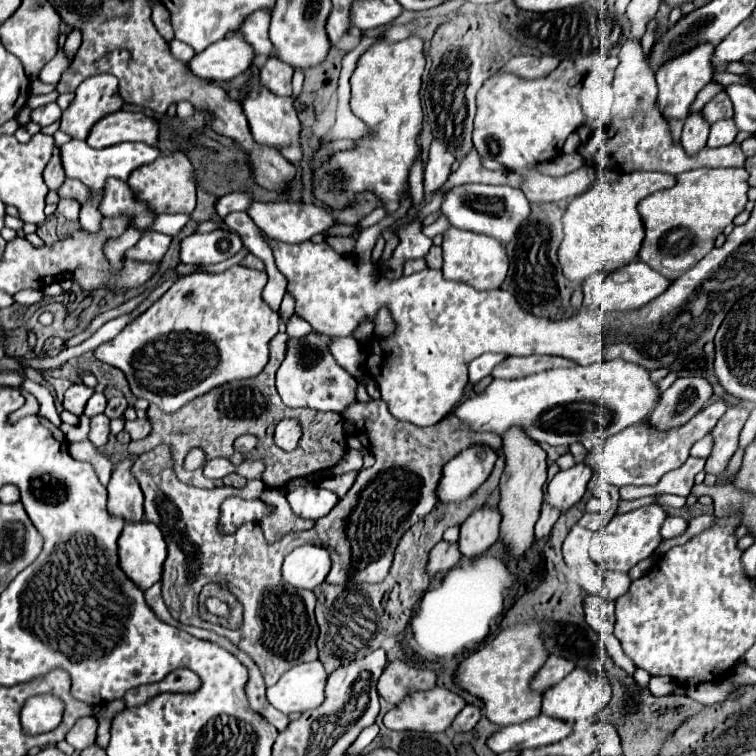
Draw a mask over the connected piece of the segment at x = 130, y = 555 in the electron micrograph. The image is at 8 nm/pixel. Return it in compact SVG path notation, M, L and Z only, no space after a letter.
M127 522L119 536L119 568L137 584L151 588L161 580L161 568L167 558L167 544L161 530L151 522Z

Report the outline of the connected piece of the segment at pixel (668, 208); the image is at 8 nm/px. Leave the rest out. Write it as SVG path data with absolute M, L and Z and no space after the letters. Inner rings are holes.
M695 168L681 172L675 178L677 184L673 188L659 190L643 198L637 206L645 226L639 260L667 276L671 282L693 268L715 246L715 238L723 232L723 228L745 210L749 190L749 176L745 168ZM671 254L681 254L681 270L667 268L663 264L663 258Z

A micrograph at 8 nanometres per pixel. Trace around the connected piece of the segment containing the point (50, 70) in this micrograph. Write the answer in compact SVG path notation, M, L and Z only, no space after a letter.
M61 48L57 52L57 56L48 62L39 73L39 80L45 82L45 84L57 84L63 76L63 72L73 64L73 58L67 56L65 48Z

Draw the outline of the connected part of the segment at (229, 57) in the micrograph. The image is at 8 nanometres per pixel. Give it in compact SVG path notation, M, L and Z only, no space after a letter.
M227 36L211 44L207 50L195 54L189 60L187 68L193 76L201 80L221 82L245 72L253 64L253 58L253 48L247 42L243 42L241 36Z

